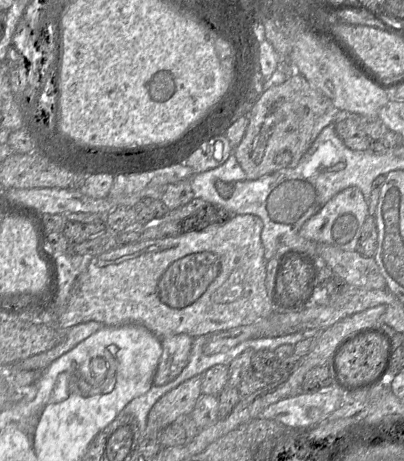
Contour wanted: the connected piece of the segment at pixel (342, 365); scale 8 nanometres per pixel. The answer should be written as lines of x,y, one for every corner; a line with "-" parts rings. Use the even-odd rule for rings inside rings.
368,333
346,344
335,359
339,379
345,384
361,385
377,379
386,367
388,342

